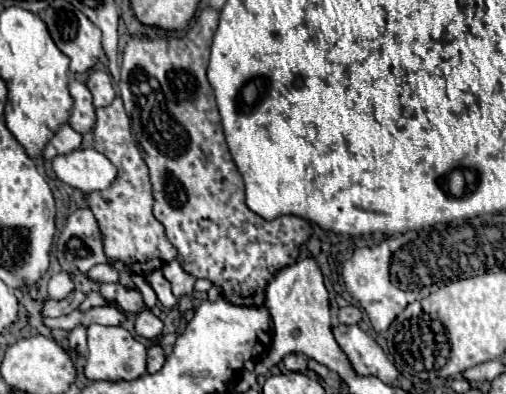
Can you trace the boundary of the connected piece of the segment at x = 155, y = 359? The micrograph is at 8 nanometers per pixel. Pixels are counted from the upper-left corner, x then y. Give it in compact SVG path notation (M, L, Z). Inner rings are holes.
M151 345L149 353L147 353L147 371L149 373L157 373L165 363L165 353L161 349L161 345Z

